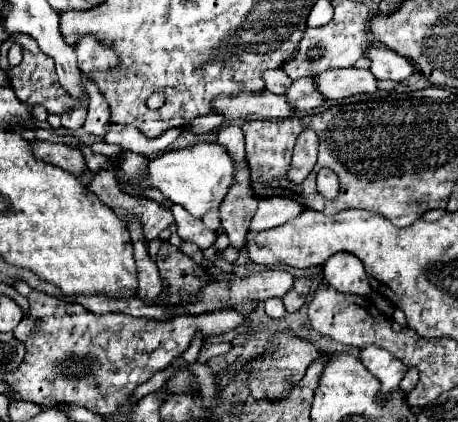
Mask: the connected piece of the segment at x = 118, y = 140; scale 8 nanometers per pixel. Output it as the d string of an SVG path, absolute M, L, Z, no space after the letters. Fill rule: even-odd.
M110 125L110 131L104 137L104 141L120 145L124 151L134 151L134 153L150 157L150 155L156 155L156 153L172 149L172 143L180 135L184 135L184 129L182 127L172 127L164 135L160 135L158 139L148 139L138 129L122 127L122 125Z

